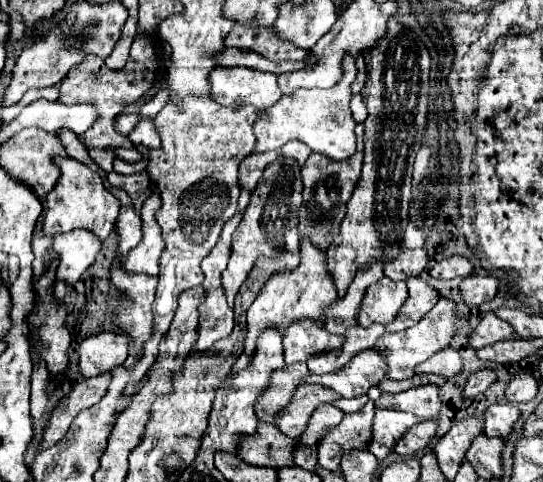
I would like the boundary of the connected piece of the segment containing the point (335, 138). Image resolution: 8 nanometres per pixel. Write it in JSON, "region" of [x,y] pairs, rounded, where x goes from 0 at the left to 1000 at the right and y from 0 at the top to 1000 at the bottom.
{"region":[[[657,143],[635,147],[635,164],[621,172],[621,180],[610,185],[576,185],[576,189],[547,189],[540,205],[517,201],[517,210],[495,226],[488,226],[492,239],[473,243],[466,255],[466,276],[473,284],[470,293],[470,317],[488,317],[510,305],[521,305],[536,288],[551,288],[569,301],[573,313],[591,313],[606,330],[635,330],[650,322],[654,313],[654,247],[643,226],[643,172],[650,172],[650,160],[657,156]]]}

